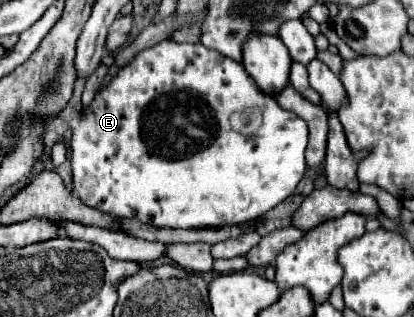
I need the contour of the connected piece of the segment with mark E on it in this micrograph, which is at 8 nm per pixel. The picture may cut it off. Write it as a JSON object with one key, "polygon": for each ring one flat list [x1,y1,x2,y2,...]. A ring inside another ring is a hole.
{"polygon":[[162,41,150,49,144,49,136,55,136,59,122,67,118,75,112,79,112,83,102,89,88,111,78,119,78,125,72,129,72,139,68,143,70,157,72,157,72,179,74,179,74,193,90,207,100,209,108,215,120,217,120,219,138,219,142,223,154,223,156,227,180,227,180,229,194,229,194,227,222,227,230,223,246,223,250,219,258,219,266,215,270,209,274,209,278,203,282,203,286,197,290,197,304,177,306,161,304,151,308,145,308,127,302,119,298,119,292,111,284,111,278,107,276,99,272,95,266,95,258,91,254,79,246,73,246,69,240,63,234,63,234,59,220,55,218,51,206,49,202,43,176,43,176,41],[244,111,260,111,260,125,256,127,256,117,244,117,246,129,244,133,234,131,230,127,232,113,244,113]]}

